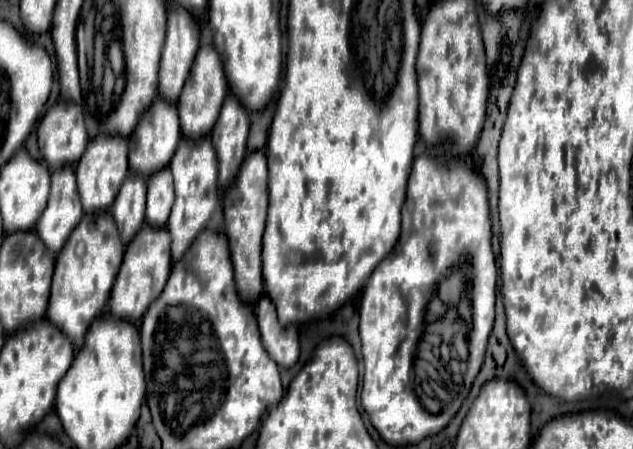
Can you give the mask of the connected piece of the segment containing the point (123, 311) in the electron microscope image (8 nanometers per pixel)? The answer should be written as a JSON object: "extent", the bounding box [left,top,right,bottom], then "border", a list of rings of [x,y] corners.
{"extent":[109,224,171,324],"border":[[[143,224],[139,234],[127,244],[123,264],[119,268],[119,274],[115,278],[115,286],[111,290],[109,298],[109,312],[115,314],[115,318],[127,318],[129,322],[139,324],[143,318],[147,306],[163,292],[163,286],[167,284],[169,270],[171,270],[171,236],[165,226],[151,226]]]}

